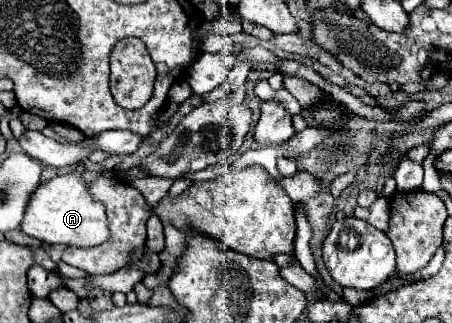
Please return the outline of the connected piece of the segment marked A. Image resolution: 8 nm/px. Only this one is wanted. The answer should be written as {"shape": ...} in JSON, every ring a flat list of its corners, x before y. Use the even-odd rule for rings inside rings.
{"shape":[[80,171,58,175,58,177,50,179,48,183,42,183,32,193,32,199,28,203,26,217,24,217,20,229,30,237,40,239,42,243,60,243,60,245,66,245,66,247,82,247,82,249,102,245,102,243,106,243,110,239,110,229,108,229,108,221,106,221,106,205,102,207,100,201,94,201,94,197,90,197,88,183,84,181]]}

